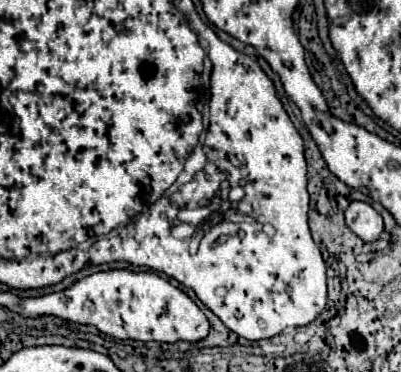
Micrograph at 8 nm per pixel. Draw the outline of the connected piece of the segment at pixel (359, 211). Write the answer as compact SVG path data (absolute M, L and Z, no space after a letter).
M351 202L345 210L345 222L365 242L375 242L383 232L383 218L367 202Z

